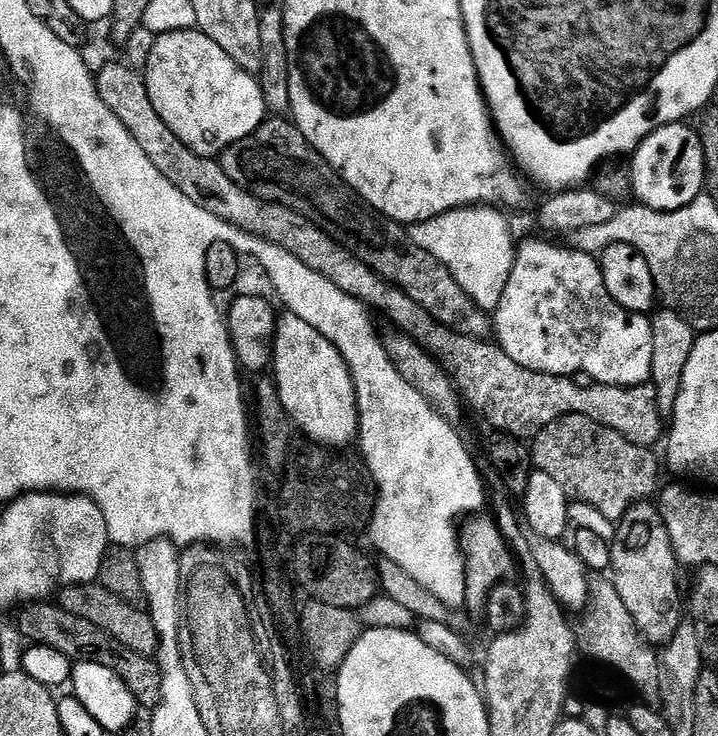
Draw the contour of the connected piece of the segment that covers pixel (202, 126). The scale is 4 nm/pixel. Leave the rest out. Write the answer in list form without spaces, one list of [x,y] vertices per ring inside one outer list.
[[[199,30],[192,32],[168,32],[157,35],[154,50],[148,59],[148,67],[143,73],[144,81],[150,94],[150,102],[154,102],[154,110],[170,130],[190,150],[199,156],[219,157],[231,144],[254,134],[258,126],[266,119],[266,109],[259,79],[253,73],[242,70],[214,38],[206,38]]]

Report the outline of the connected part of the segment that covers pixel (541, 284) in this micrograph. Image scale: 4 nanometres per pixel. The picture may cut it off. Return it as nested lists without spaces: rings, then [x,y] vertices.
[[[528,240],[525,244],[521,243],[516,250],[516,261],[514,262],[514,270],[510,270],[510,282],[506,282],[506,290],[502,294],[502,302],[494,313],[494,340],[499,344],[502,350],[506,350],[506,354],[510,354],[510,358],[514,358],[514,362],[518,362],[518,366],[526,366],[530,370],[538,370],[546,374],[554,374],[555,376],[575,377],[575,372],[585,372],[589,381],[598,384],[613,384],[614,386],[634,386],[635,384],[646,384],[652,379],[652,359],[654,358],[654,334],[652,333],[652,321],[645,313],[631,312],[622,306],[618,306],[618,302],[614,302],[614,298],[610,298],[610,290],[606,290],[606,282],[602,282],[602,270],[600,269],[600,261],[591,252],[578,252],[575,247],[559,248],[556,244],[547,244],[544,240]]]

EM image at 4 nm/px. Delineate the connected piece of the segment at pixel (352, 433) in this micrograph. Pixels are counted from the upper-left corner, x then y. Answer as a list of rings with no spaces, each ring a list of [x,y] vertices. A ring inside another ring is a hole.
[[[284,314],[276,322],[276,339],[272,345],[274,361],[274,381],[280,395],[282,406],[289,416],[291,423],[301,428],[312,439],[311,443],[323,446],[328,450],[344,448],[348,443],[357,439],[360,431],[360,411],[356,408],[356,391],[350,370],[342,358],[342,354],[310,322],[302,322],[302,318]]]

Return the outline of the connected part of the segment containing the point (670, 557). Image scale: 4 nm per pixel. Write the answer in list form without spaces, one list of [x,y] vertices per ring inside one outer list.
[[[637,502],[629,505],[624,511],[621,520],[615,521],[616,532],[612,535],[612,567],[610,580],[611,587],[615,588],[622,606],[634,618],[636,628],[640,635],[653,646],[663,646],[672,637],[675,628],[680,623],[678,617],[678,606],[682,604],[682,590],[676,586],[676,568],[678,561],[676,552],[672,549],[670,534],[664,525],[664,519],[660,516],[660,509],[652,502]]]

